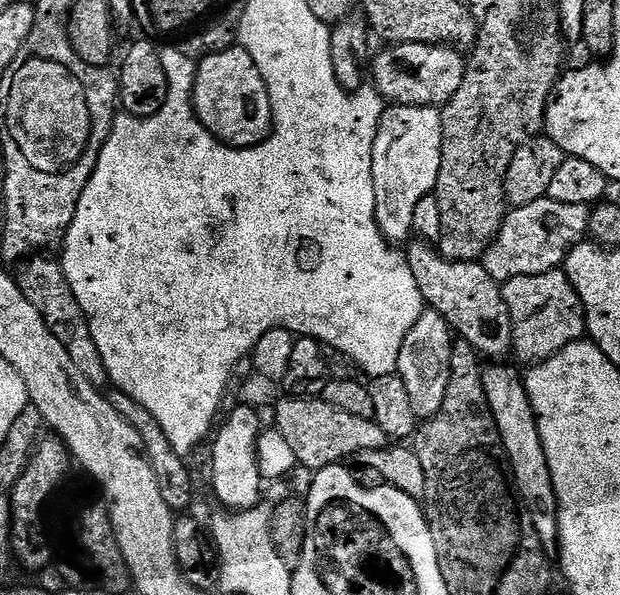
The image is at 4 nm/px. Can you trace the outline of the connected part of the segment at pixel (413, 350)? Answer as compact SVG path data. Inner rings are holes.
M426 309L424 314L415 320L411 332L401 345L397 373L401 375L403 384L407 384L407 392L411 395L411 406L415 408L418 419L433 418L439 408L443 408L443 396L447 396L447 380L451 380L451 352L455 335L449 329L447 320L439 316L439 312Z

